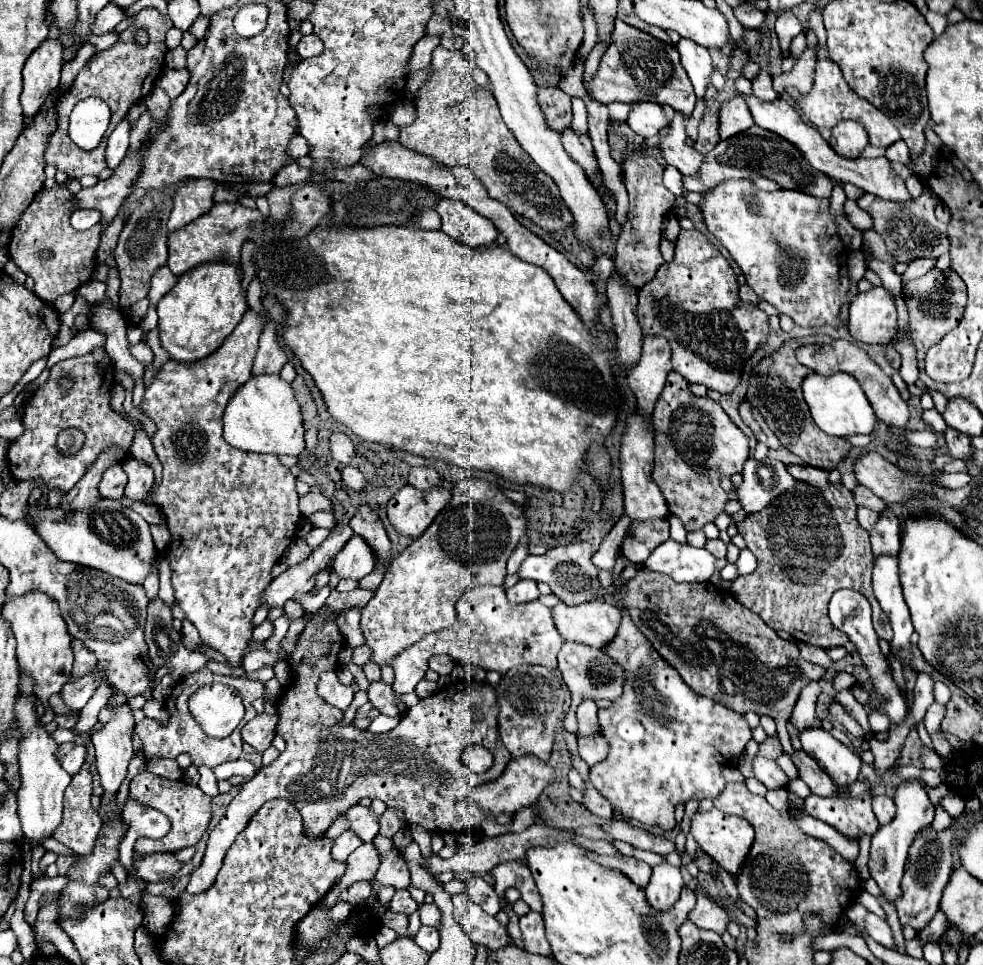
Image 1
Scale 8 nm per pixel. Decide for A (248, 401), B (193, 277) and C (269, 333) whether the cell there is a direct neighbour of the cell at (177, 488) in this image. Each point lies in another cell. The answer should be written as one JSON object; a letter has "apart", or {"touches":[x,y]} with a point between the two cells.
{"A":{"touches":[222,428]},"B":{"touches":[212,352]},"C":{"touches":[255,352]}}

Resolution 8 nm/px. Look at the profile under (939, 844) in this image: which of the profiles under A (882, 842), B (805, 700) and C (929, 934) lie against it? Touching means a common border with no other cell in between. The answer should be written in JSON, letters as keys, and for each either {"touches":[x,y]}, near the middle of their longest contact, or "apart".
{"A":{"touches":[905,863]},"B":"apart","C":{"touches":[929,923]}}

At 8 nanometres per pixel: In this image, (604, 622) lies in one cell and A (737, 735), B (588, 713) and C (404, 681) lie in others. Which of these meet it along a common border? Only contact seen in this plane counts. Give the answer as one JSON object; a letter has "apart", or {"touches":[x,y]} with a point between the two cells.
{"A":{"touches":[617,627]},"B":"apart","C":{"touches":[555,626]}}

